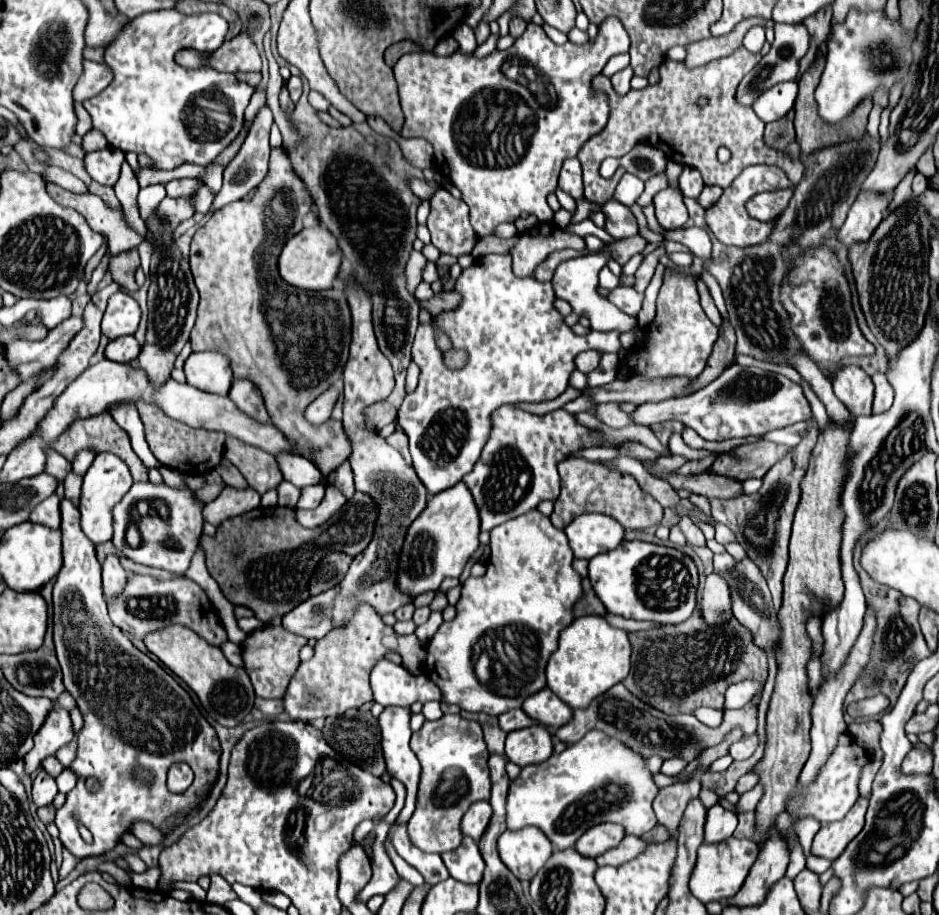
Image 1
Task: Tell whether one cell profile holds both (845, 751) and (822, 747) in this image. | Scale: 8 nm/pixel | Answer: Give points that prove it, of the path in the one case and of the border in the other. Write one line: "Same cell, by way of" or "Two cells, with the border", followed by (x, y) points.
Two cells, with the border (797, 788), (800, 798), (804, 798), (810, 786), (814, 784), (815, 779), (818, 777), (819, 771), (835, 750), (840, 734), (848, 732)

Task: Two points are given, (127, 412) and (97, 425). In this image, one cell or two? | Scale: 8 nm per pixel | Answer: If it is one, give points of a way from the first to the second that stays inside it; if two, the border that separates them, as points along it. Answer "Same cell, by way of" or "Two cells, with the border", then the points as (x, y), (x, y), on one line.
Two cells, with the border (108, 411), (117, 422), (117, 425), (127, 431), (133, 451), (148, 468)

